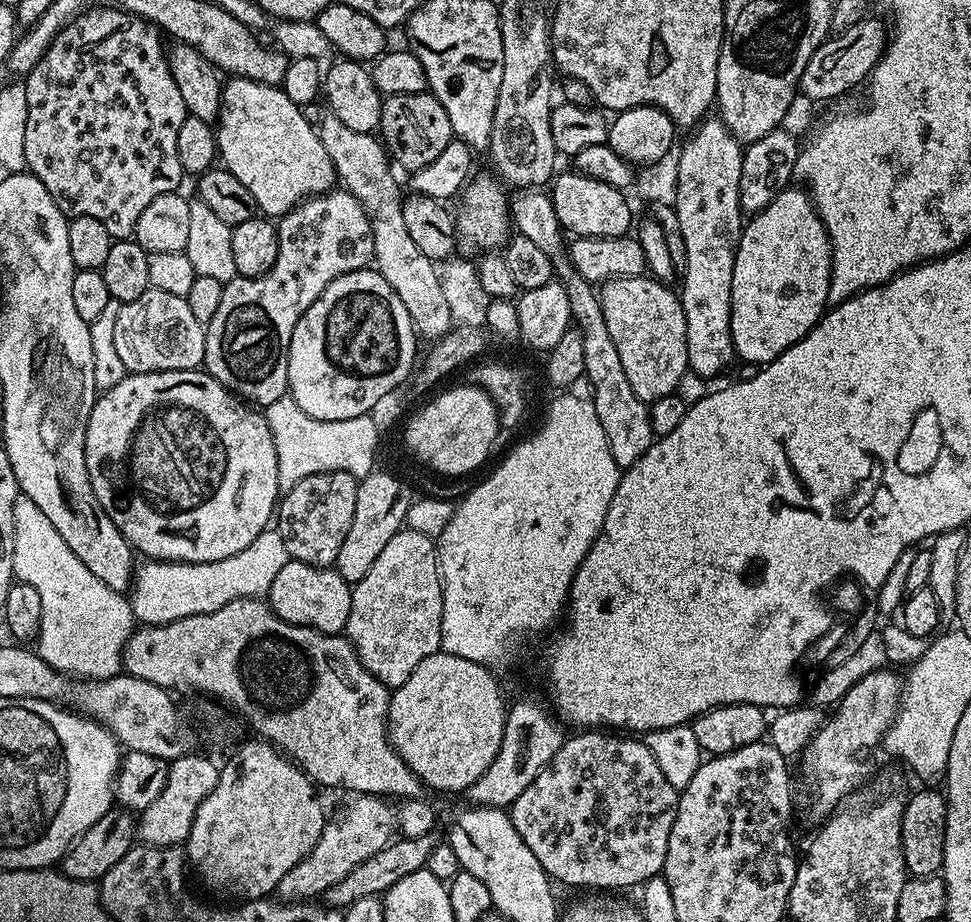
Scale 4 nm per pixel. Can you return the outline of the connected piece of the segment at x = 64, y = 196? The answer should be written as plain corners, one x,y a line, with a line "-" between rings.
102,6
102,8
85,7
80,15
69,21
57,34
46,49
43,58
34,66
23,81
26,90
26,162
27,171
50,190
50,198
54,198
57,206
65,216
89,216
98,218
106,230
110,230
113,241
127,240
138,226
138,218
142,218
142,210
154,202
162,194
177,191
180,183
186,180
182,162
178,162
178,129
188,117
186,102
182,102
182,94
168,69
166,44
162,41
162,32
154,24
150,24
134,13
124,12
120,8

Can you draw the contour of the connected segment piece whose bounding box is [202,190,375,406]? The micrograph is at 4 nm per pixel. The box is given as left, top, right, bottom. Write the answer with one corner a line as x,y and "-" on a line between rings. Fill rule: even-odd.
329,190
319,194
313,194
302,203
295,204
285,216
279,217
278,223
276,224
278,258
274,262
274,266
270,266
270,270
261,276
255,278
235,278
225,283
224,289
222,290
222,299
220,305
218,305
218,311
214,313
214,318
210,318
210,322
204,329
203,371
211,379
216,380
223,388
227,388
229,393
239,396
241,400
247,402
249,405
267,406
278,402
278,398
285,396
288,392
288,351
290,350
290,338
294,334
294,326
298,326
302,314
306,314
306,310
310,310
312,303
319,298
322,290
326,290
326,286
330,282
334,282
334,278
338,278
342,274
350,274
359,268
367,268
373,263
375,248
372,245
371,223
368,221
366,210
359,204
359,200
354,194
345,190
336,191

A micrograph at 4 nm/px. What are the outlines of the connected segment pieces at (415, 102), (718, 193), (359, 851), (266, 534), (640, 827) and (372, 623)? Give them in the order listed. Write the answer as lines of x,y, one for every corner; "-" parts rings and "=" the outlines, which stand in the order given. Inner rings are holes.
429,91
384,96
378,136
387,149
387,155
396,164
400,163
408,174
430,166
430,162
434,162
434,158
438,158
438,154
442,154
454,139
450,118
446,118
442,102
438,102
438,98
=
718,118
701,120
689,136
680,148
674,203
686,238
684,285
678,295
686,318
688,367
700,376
716,376
736,356
730,334
730,290
742,231
739,179
745,149
=
356,794
337,810
331,813
330,819
325,823
322,834
310,854
282,882
278,882
275,895
284,902
308,902
313,898
320,898
327,893
334,882
342,882
350,870
366,858
374,858
378,850
382,850
386,845
393,843
394,835
398,828
398,821
393,805
387,799
370,796
367,794
=
266,530
238,554
205,564
178,564
148,560
137,567
130,589
132,615
141,625
169,624
178,618
206,614
243,596
263,597
270,590
278,570
289,559
286,542
278,530
=
580,730
572,735
565,739
558,754
554,754
552,763
543,768
538,774
538,778
534,778
534,782
530,782
530,786
526,786
526,790
522,790
522,794
518,794
518,798
513,802
510,815
514,822
514,830
518,830
518,834
522,834
522,842
526,842
526,846
530,846
534,858
538,858
538,862
542,862
542,870
546,870
546,874
553,881
561,880
562,883
573,884
576,888
590,888
586,890
632,887
635,889
650,878
663,873
666,862
666,846
670,842
670,829
674,827
680,792
674,786
670,786
670,782
666,782
666,777
662,775
658,762
654,762
654,754
650,754
643,739
633,738
628,734
609,734
604,730
=
410,527
401,528
390,542
386,542
382,554
378,554
374,566
357,584
352,585
350,618
344,632
353,650
358,654
362,666
374,674
390,690
402,686
410,674
430,654
440,651
442,638
442,606
444,605
444,583
440,580
440,566
436,554
437,541

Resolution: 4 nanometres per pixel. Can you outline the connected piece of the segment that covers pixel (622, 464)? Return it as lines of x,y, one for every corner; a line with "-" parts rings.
539,187
513,191
510,196
510,220
519,235
530,238
534,246
540,247
552,259
555,279
563,284
570,298
572,324
575,331
582,334
583,379
588,380
592,387
590,399
598,414
598,422
602,422
606,442
610,442
610,454
614,454
614,462
621,470
634,466
634,462
638,462
638,458
646,454
654,439
648,417
648,404
640,400
638,394
634,394
626,378
626,370
622,370
614,338
610,338
610,330
606,330
606,322
602,318
597,289
580,277
578,270
574,270
572,259
566,254
566,233
560,227
558,214
554,214
551,195

